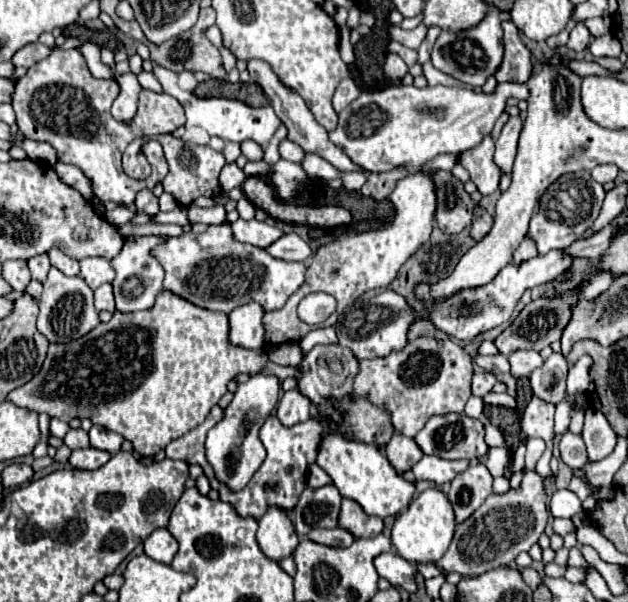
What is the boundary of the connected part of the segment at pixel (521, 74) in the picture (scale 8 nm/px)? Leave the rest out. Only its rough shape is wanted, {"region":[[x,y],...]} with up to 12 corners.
{"region":[[504,17],[496,81],[524,83],[534,65],[516,25]]}

